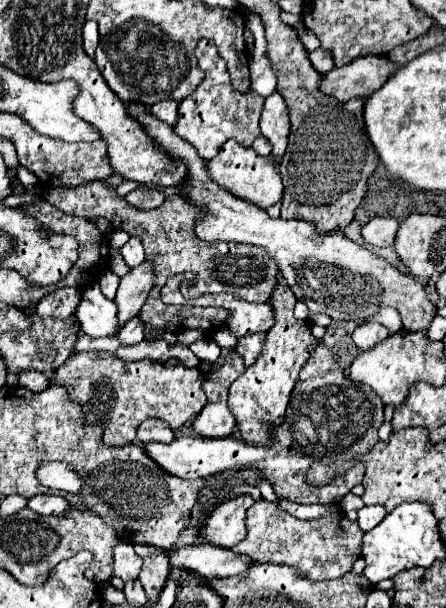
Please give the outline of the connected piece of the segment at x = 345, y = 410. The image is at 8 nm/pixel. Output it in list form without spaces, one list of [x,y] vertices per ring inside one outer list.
[[[318,341],[310,359],[300,371],[300,381],[292,391],[292,401],[286,409],[286,419],[274,429],[276,441],[272,447],[254,447],[242,439],[204,439],[178,437],[172,443],[146,443],[144,449],[152,461],[166,473],[180,479],[210,477],[228,469],[252,469],[264,473],[278,497],[294,503],[340,503],[350,489],[362,483],[364,465],[356,463],[346,475],[334,479],[324,487],[312,487],[304,481],[304,473],[314,461],[352,461],[360,459],[378,441],[378,427],[384,423],[384,403],[368,387],[348,379],[338,367],[336,355]]]

